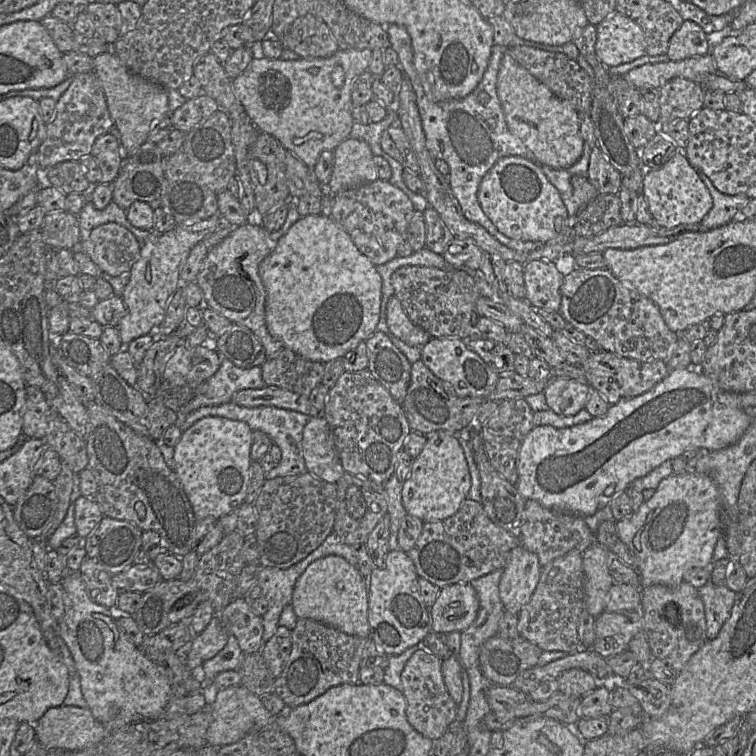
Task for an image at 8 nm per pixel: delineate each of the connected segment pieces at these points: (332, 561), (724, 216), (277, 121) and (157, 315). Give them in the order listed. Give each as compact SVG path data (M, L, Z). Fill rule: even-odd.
M328 555L312 562L295 583L291 606L298 618L322 622L354 637L370 638L369 583L341 556Z
M699 172L699 174L714 201L712 209L699 225L701 230L710 230L722 226L740 217L741 210L750 201L750 198L745 194L724 194L714 186L713 182L703 172Z
M253 43L251 45L247 46L252 46L252 52L253 52L253 58L251 62L249 63L248 67L235 79L231 81L232 84L232 90L236 96L236 98L239 100L239 102L243 105L245 112L248 114L252 122L255 124L255 126L258 128L259 132L265 132L267 134L270 134L274 136L283 146L286 150L291 151L295 156L297 156L300 160L302 160L307 166L313 168L315 164L317 163L317 160L321 154L322 151L324 150L334 150L342 141L350 137L350 133L352 130L352 126L354 123L354 119L352 116L352 99L351 99L351 93L352 93L352 86L354 80L363 72L368 71L368 66L372 57L372 50L371 49L338 49L332 56L327 57L327 58L321 58L321 57L315 57L315 58L298 58L296 60L283 60L281 58L279 59L270 59L259 53L258 51L260 50L260 43Z
M217 213L192 225L176 225L164 233L152 231L141 244L139 258L130 270L129 282L122 294L125 314L118 324L118 331L123 348L132 340L156 331L161 325L166 315L167 304L181 285L180 272L191 249L217 229L220 217Z

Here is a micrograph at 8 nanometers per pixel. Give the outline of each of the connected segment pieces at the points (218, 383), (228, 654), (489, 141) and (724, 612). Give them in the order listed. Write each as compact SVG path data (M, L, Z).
M221 356L219 369L205 382L205 391L182 406L178 414L187 415L203 406L228 403L241 390L261 389L265 386L261 367L240 368Z
M229 633L228 640L223 649L214 657L203 662L202 669L204 671L204 685L209 685L209 691L206 691L207 706L211 706L216 698L216 694L220 688L214 684L215 677L228 670L238 670L244 659L244 652L241 650L236 637Z
M390 24L385 27L389 43L397 52L398 66L412 84L417 98L417 106L422 121L428 150L435 159L447 162L450 168L448 183L450 190L458 201L466 219L485 228L503 245L520 253L528 253L542 247L541 242L522 242L502 234L484 213L479 200L478 190L483 177L502 157L522 156L533 161L530 151L508 128L502 104L497 91L497 78L502 56L509 47L493 45L488 66L477 87L466 97L447 101L434 102L426 95L419 74L413 62L411 38L404 26Z
M710 580L697 590L704 603L707 638L711 640L729 618L737 593L725 584L716 586Z

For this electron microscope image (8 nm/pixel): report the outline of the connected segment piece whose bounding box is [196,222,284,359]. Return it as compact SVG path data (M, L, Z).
M249 222L237 227L219 244L209 249L196 283L203 291L203 306L217 311L232 323L249 328L263 345L267 359L270 359L284 345L269 333L265 319L266 290L259 275L259 264L276 245L267 233L271 232Z

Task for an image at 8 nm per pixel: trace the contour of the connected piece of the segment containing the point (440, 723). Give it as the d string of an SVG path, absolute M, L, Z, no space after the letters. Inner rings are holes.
M420 648L409 658L401 673L407 721L418 733L432 741L439 740L448 726L456 720L458 708L445 686L441 664L439 657Z

